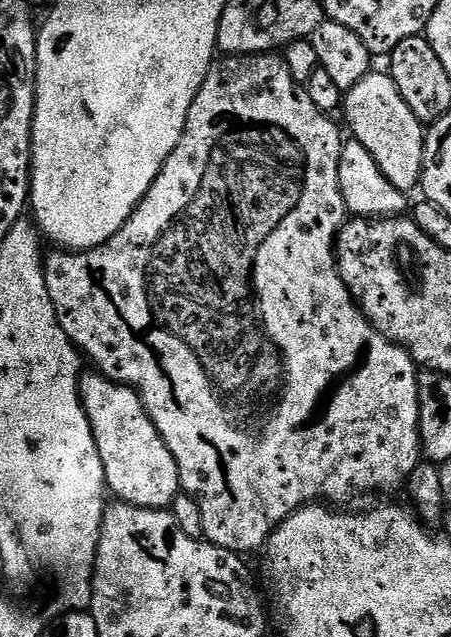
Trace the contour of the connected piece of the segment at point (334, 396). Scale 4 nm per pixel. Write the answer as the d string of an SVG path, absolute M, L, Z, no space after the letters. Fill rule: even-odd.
M278 54L233 55L220 58L205 77L205 85L201 85L201 89L189 109L189 117L185 121L181 141L177 141L177 149L173 149L173 153L169 153L161 173L153 181L149 193L145 193L143 200L136 205L129 221L125 221L123 228L108 243L102 243L100 247L95 247L91 251L52 250L52 255L50 252L46 256L43 265L45 285L49 289L49 297L53 301L53 309L57 313L57 321L61 325L61 329L65 329L65 333L72 343L86 358L88 355L95 362L94 370L98 374L104 375L106 379L112 379L114 383L134 387L139 392L139 399L143 402L144 409L147 410L147 416L153 421L157 433L161 433L169 453L173 453L173 457L177 461L179 485L182 494L193 497L201 509L204 536L216 547L224 547L236 553L255 550L255 552L258 552L266 544L268 537L300 507L315 505L320 501L327 505L351 505L354 499L359 499L362 495L387 495L390 491L397 490L398 487L400 490L406 484L408 475L411 475L413 469L417 469L417 465L421 462L419 394L417 393L419 371L417 370L417 364L412 361L410 353L404 350L403 347L390 343L382 333L377 329L373 329L373 325L360 311L358 303L349 293L345 283L341 281L339 266L335 263L335 239L339 235L339 230L349 219L347 206L341 197L341 185L337 181L337 165L341 161L341 149L345 142L345 135L339 132L339 127L334 123L335 121L332 116L321 113L321 109L317 109L317 105L313 105L313 101L309 101L306 86L293 81L287 64L283 62Z

